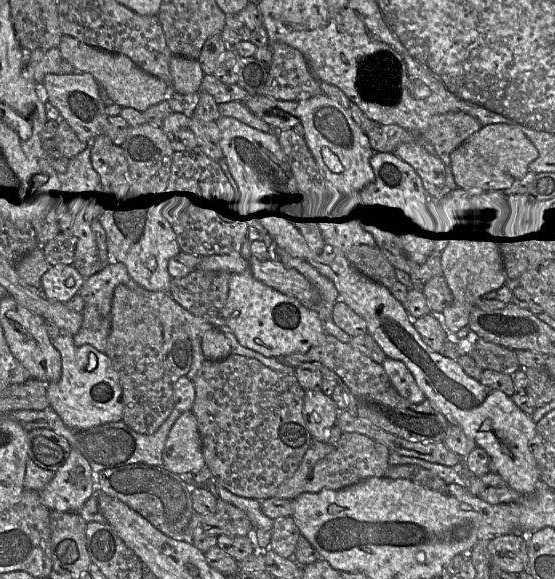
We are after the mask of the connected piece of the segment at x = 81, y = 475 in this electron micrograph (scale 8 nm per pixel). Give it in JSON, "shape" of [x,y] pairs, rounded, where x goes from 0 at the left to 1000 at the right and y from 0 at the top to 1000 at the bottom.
{"shape":[[[135,774],[95,827],[72,848],[72,862],[90,883],[137,884],[168,851],[168,813],[153,789]]]}

